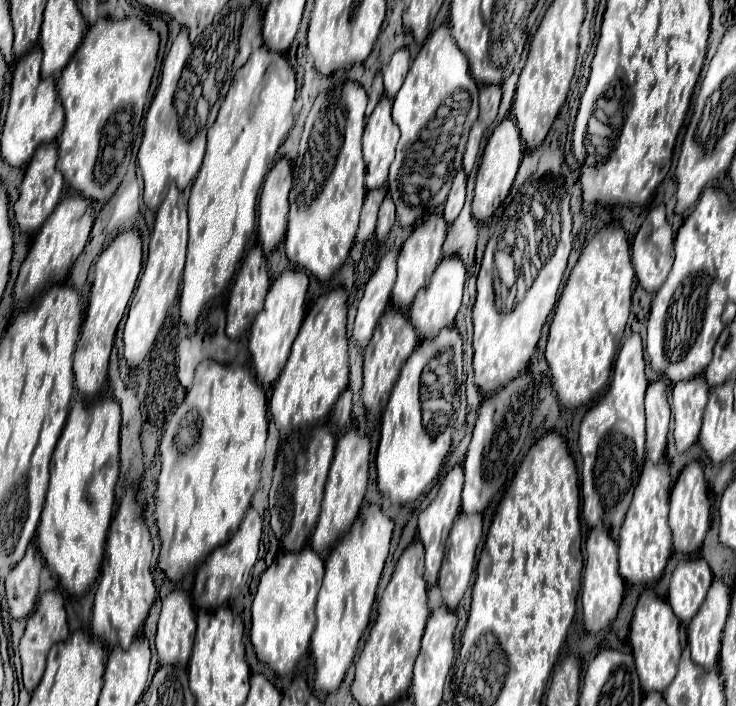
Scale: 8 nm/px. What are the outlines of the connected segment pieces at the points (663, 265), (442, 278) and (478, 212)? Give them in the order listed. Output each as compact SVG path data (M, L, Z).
M657 206L649 212L649 216L645 218L643 226L639 228L635 240L633 240L633 248L631 248L631 262L635 266L635 276L637 283L643 286L647 292L655 294L661 284L665 282L671 266L673 266L673 230L665 218L665 206Z
M457 256L443 258L441 264L437 266L437 272L433 272L431 284L421 288L421 292L417 292L417 300L413 302L413 306L409 310L409 318L411 318L411 324L417 328L421 338L435 338L441 328L453 326L455 316L457 316L459 306L461 306L461 298L463 298L466 272L466 267Z
M505 118L505 120L499 122L495 132L491 134L491 138L489 138L489 142L487 142L487 146L483 150L483 156L481 156L479 170L477 170L475 198L473 198L473 216L479 222L485 222L487 218L491 218L495 214L495 210L505 202L505 198L507 198L507 194L509 194L509 190L511 190L511 186L515 182L521 158L523 158L523 152L521 152L519 128L517 128L515 122Z

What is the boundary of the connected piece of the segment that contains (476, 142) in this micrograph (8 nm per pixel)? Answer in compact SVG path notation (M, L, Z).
M485 86L481 90L479 96L479 118L475 120L471 134L469 134L469 142L467 142L467 150L465 150L465 158L463 158L463 166L465 172L469 174L475 166L477 154L479 154L479 146L481 146L481 138L485 134L485 130L491 126L491 122L497 118L497 110L499 110L499 102L501 102L501 86Z

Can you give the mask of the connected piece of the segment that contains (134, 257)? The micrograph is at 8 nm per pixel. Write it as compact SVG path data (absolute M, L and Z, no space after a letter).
M127 230L119 234L99 256L95 264L95 282L89 296L89 306L85 312L85 322L81 330L81 338L77 342L75 350L75 388L83 396L93 396L101 390L107 368L109 368L109 354L113 348L113 338L117 332L117 326L123 318L123 312L127 308L127 302L134 293L135 282L141 272L141 234L137 230Z

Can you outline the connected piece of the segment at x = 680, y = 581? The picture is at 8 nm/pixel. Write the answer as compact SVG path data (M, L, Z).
M703 558L681 560L669 584L669 604L681 622L691 622L713 582L713 572Z

